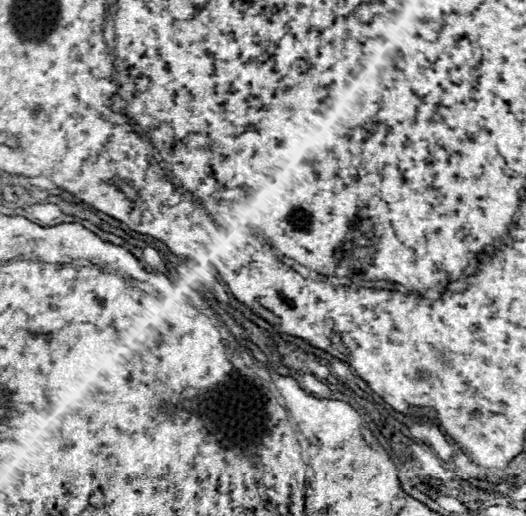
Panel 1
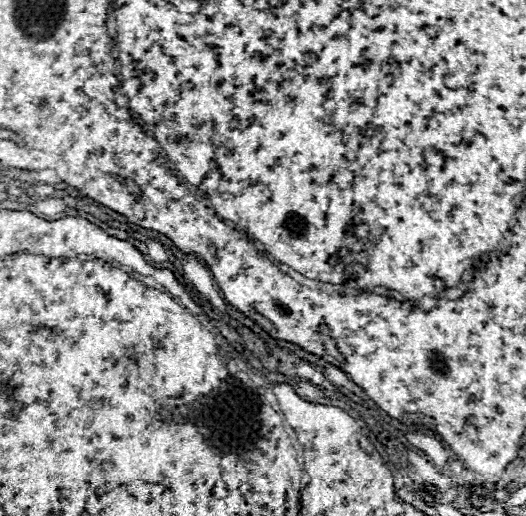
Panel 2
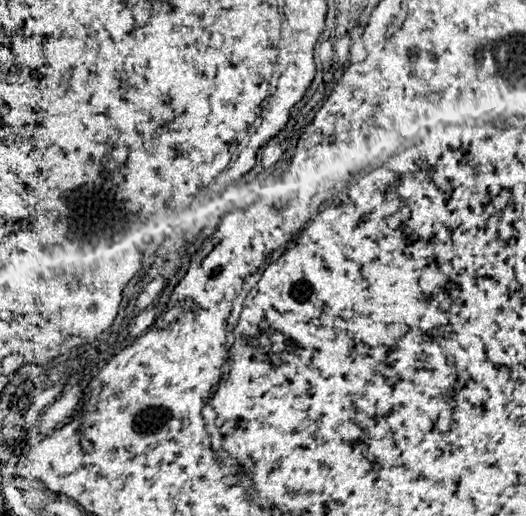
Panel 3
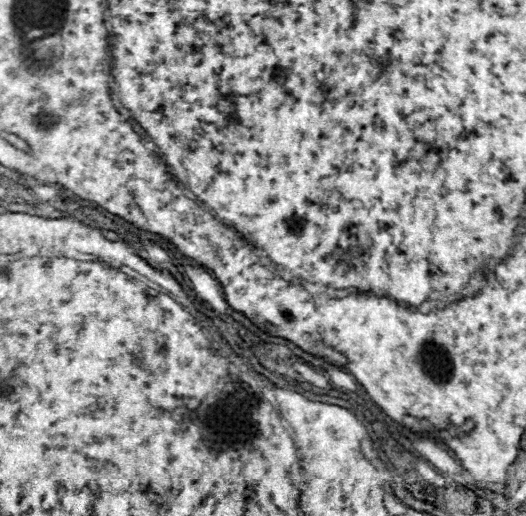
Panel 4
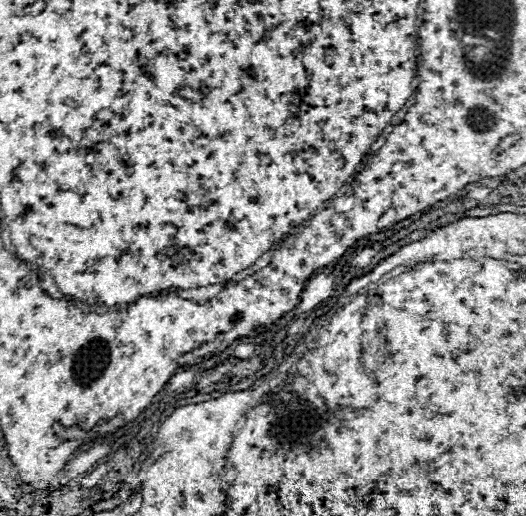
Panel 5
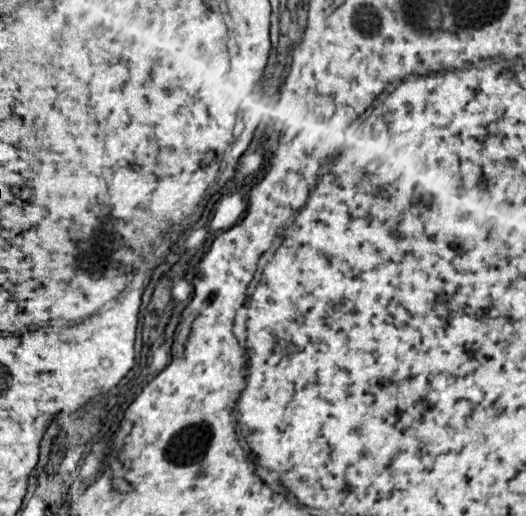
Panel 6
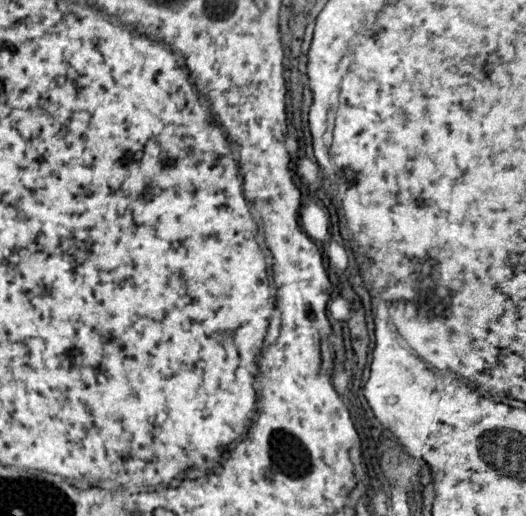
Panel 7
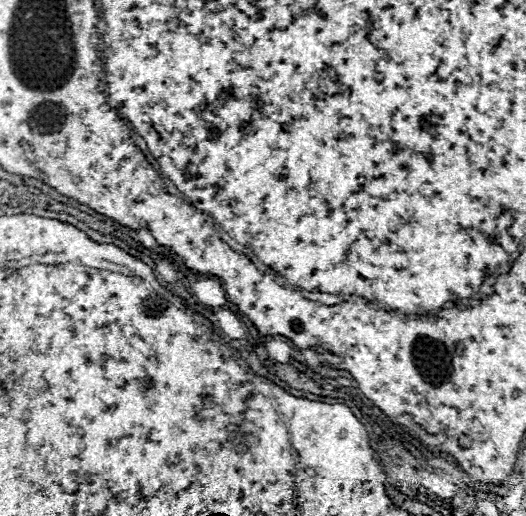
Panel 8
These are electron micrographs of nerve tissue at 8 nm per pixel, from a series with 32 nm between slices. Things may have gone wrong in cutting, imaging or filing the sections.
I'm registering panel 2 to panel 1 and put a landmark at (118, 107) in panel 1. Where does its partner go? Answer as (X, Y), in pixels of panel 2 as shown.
(123, 101)

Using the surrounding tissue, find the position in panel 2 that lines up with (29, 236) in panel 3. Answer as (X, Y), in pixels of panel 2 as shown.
(258, 487)

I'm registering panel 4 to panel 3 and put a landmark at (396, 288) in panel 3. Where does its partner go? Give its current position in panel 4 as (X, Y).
(284, 129)

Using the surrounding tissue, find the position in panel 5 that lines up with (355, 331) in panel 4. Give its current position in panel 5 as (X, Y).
(170, 331)

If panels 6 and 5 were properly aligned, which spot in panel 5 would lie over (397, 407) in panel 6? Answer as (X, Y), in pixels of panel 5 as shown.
(100, 150)

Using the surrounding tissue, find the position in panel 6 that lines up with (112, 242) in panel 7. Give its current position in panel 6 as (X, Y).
(417, 286)

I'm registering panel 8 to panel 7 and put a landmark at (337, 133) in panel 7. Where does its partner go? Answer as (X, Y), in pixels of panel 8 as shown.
(119, 277)

